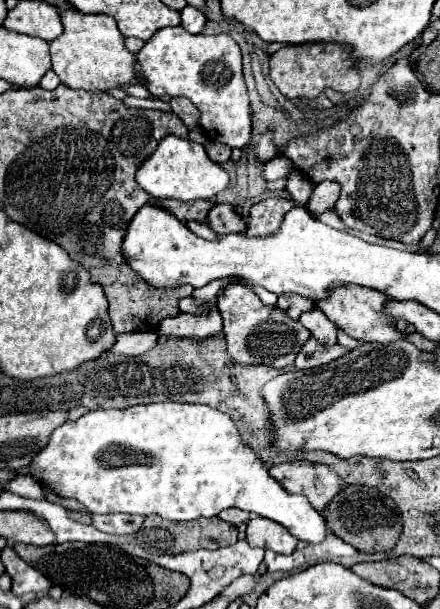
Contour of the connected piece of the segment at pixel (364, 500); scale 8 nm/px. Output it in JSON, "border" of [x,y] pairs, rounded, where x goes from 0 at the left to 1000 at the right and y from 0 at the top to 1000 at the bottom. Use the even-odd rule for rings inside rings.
{"border":[[[814,795],[786,798],[759,818],[759,824],[745,828],[745,834],[732,841],[732,847],[741,851],[755,874],[768,877],[768,883],[800,893],[818,906],[886,906],[900,897],[900,890],[909,887],[914,851],[909,851],[905,831],[895,828],[891,818],[873,814],[855,801],[814,798]]]}

